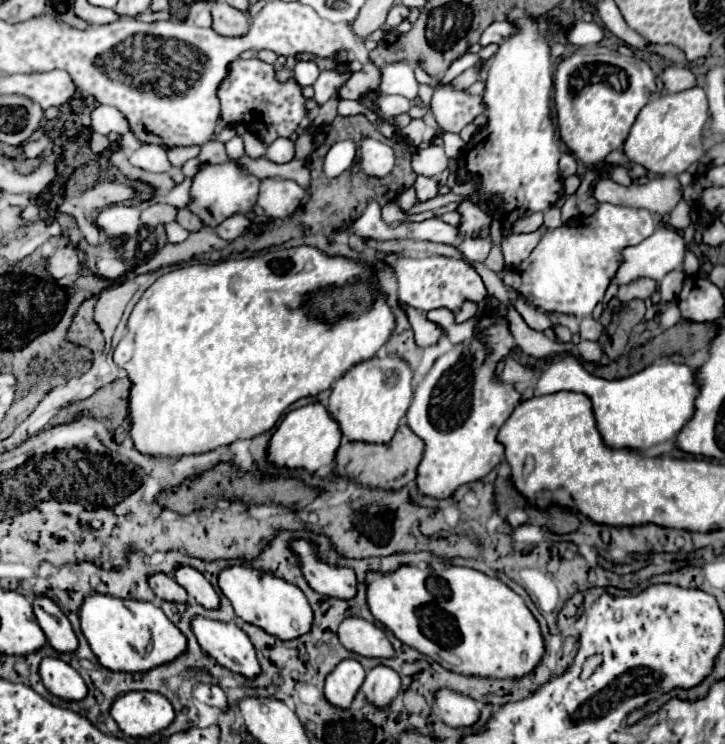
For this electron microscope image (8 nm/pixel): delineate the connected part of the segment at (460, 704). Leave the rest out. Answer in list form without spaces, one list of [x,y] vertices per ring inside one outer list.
[[[439,688],[435,692],[435,714],[449,726],[461,728],[471,726],[479,718],[477,702],[465,694],[459,694],[451,688]]]

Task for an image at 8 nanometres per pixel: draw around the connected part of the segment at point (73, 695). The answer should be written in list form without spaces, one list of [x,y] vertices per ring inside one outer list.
[[[45,656],[41,660],[39,672],[47,690],[63,700],[81,700],[81,696],[85,696],[87,692],[79,672],[61,658]]]

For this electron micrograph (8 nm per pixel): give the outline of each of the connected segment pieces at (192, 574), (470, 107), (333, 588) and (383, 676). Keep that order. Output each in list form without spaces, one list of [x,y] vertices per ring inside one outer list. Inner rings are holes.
[[[177,566],[173,576],[187,590],[187,594],[193,596],[201,606],[211,608],[211,610],[217,608],[219,596],[215,592],[215,588],[207,582],[207,578],[199,570],[195,570],[191,566]]]
[[[451,82],[435,86],[429,102],[429,112],[433,114],[435,122],[445,132],[453,134],[459,134],[485,110],[487,106],[481,96],[471,96],[465,90],[457,90]]]
[[[305,538],[293,540],[289,544],[289,548],[295,554],[307,584],[315,592],[319,592],[323,596],[331,596],[331,598],[343,598],[343,600],[349,600],[355,596],[357,580],[355,580],[355,572],[351,568],[331,566],[331,564],[323,562],[319,558],[317,544],[311,540],[305,540]]]
[[[377,664],[375,668],[371,668],[361,686],[367,700],[379,708],[387,706],[399,694],[399,688],[401,688],[399,674],[385,664]]]

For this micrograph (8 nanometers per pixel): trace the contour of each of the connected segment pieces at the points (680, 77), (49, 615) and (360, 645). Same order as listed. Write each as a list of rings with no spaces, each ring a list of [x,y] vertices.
[[[669,66],[669,68],[665,68],[663,74],[661,74],[661,80],[663,80],[667,92],[683,92],[683,90],[693,88],[697,84],[693,72],[687,66]]]
[[[37,594],[31,600],[33,612],[37,616],[37,622],[41,630],[45,632],[49,644],[57,652],[75,652],[77,648],[77,638],[71,628],[71,622],[63,614],[63,610],[55,604],[55,600],[47,598],[45,594]]]
[[[353,616],[345,618],[339,624],[337,634],[341,644],[359,656],[367,656],[367,658],[393,656],[393,646],[385,636],[385,632],[363,618],[353,618]]]

